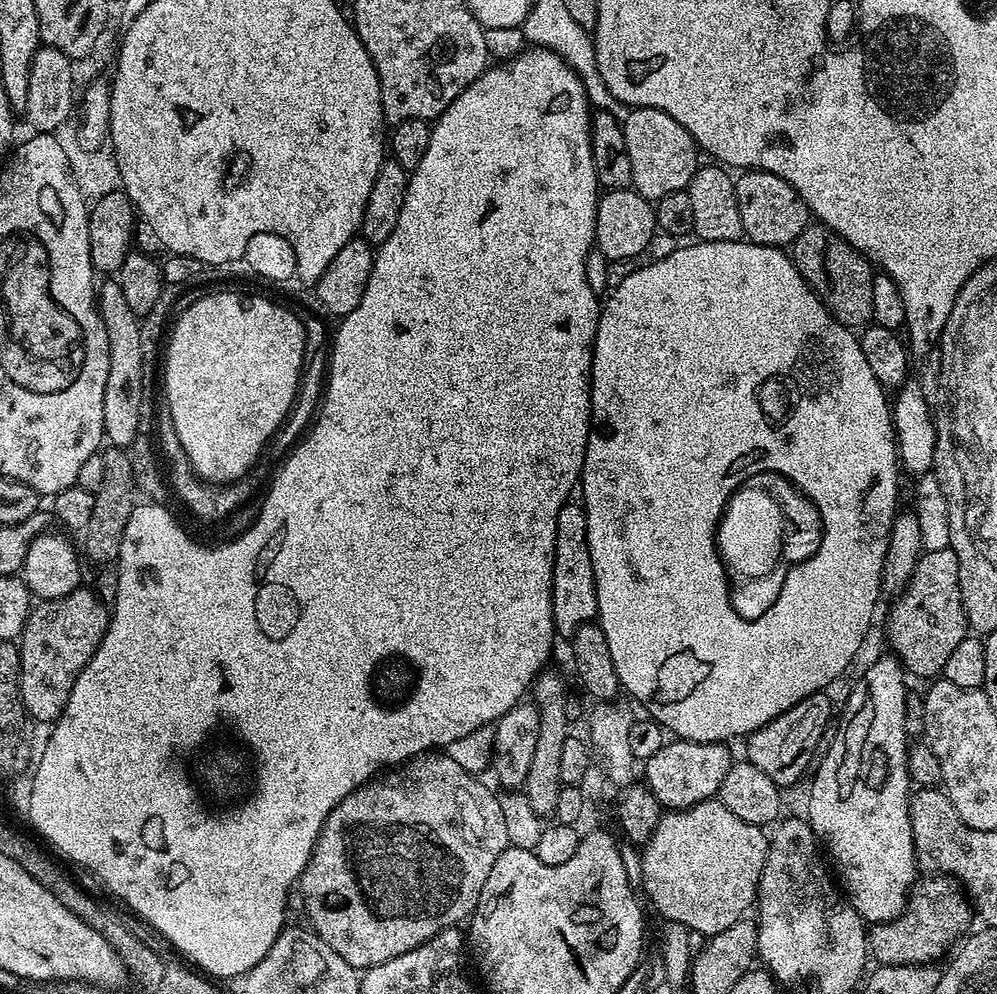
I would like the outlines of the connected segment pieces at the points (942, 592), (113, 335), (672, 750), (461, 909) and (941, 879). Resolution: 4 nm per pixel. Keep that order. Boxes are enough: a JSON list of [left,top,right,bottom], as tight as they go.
[[888,546,970,678],[96,278,146,449],[643,738,734,809],[298,750,510,970],[868,874,974,964]]

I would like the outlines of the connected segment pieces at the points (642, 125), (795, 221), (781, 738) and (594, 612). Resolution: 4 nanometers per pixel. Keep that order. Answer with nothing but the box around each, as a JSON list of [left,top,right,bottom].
[[623,108,698,201],[735,170,810,249],[747,691,834,786],[552,502,598,638]]

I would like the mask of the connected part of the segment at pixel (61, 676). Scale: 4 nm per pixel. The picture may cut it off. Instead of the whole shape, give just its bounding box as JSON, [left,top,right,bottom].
[18,586,110,726]

